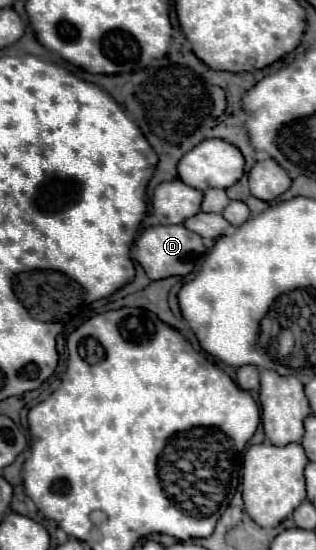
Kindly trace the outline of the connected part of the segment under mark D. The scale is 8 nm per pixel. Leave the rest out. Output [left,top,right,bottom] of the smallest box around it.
[133,225,205,281]

